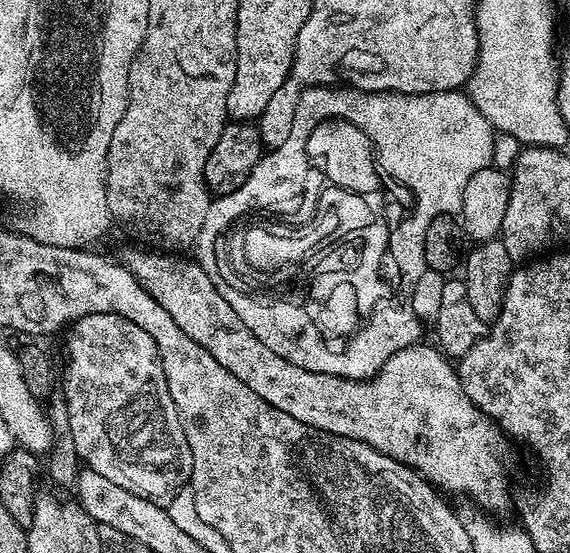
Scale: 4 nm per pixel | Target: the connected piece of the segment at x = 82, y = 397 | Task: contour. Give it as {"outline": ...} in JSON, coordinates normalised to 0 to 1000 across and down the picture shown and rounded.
{"outline":[[[196,566],[149,570],[123,590],[123,602],[118,684],[112,689],[109,684],[107,709],[118,720],[121,779],[128,779],[132,817],[140,835],[170,852],[170,859],[184,859],[191,873],[205,873],[205,881],[233,888],[233,895],[260,899],[274,910],[300,908],[314,890],[330,882],[339,823],[332,816],[304,714],[296,714],[296,693],[289,693],[275,620],[268,620],[240,584]]]}

